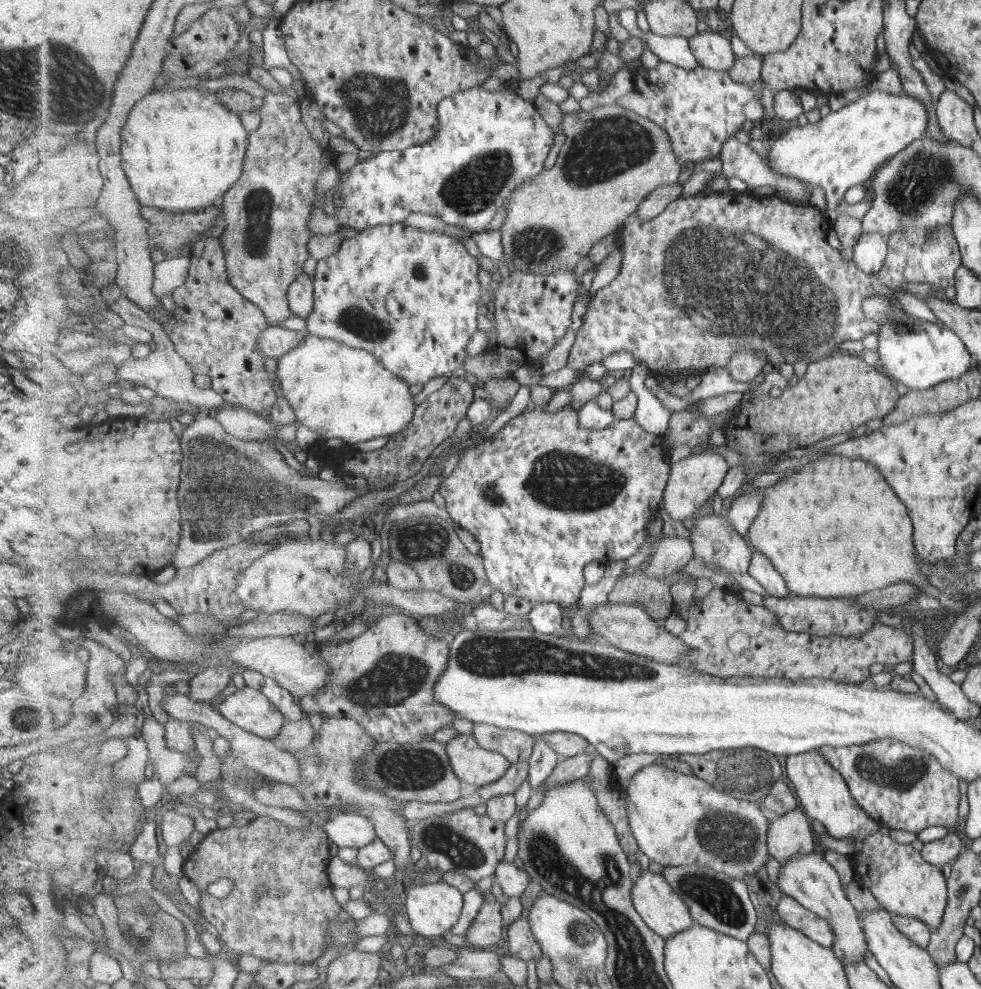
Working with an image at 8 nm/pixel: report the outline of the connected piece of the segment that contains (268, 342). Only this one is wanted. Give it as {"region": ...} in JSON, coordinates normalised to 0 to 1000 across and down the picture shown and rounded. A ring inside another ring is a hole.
{"region":[[[277,329],[268,337],[265,349],[273,361],[284,364],[290,358],[312,346],[312,340],[313,335],[307,336]]]}

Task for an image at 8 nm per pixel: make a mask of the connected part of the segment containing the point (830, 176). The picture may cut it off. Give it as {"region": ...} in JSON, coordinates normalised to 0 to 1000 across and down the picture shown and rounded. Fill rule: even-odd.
{"region":[[[887,92],[864,107],[846,113],[832,125],[809,128],[789,141],[784,150],[783,167],[796,178],[838,188],[846,202],[846,212],[852,212],[866,190],[883,188],[903,163],[943,139],[947,126],[948,116],[937,99],[922,93],[913,96]]]}

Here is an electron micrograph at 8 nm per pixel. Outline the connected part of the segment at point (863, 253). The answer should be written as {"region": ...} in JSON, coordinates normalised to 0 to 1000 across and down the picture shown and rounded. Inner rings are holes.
{"region":[[[899,235],[881,236],[873,249],[871,263],[873,269],[882,276],[893,278],[901,271],[904,259],[904,242]]]}

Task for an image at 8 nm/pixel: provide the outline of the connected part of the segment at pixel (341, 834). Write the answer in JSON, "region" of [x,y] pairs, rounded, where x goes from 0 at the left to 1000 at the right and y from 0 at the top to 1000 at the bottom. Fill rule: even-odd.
{"region":[[[361,820],[334,826],[329,832],[336,847],[346,856],[361,856],[367,859],[386,846],[380,829]]]}

